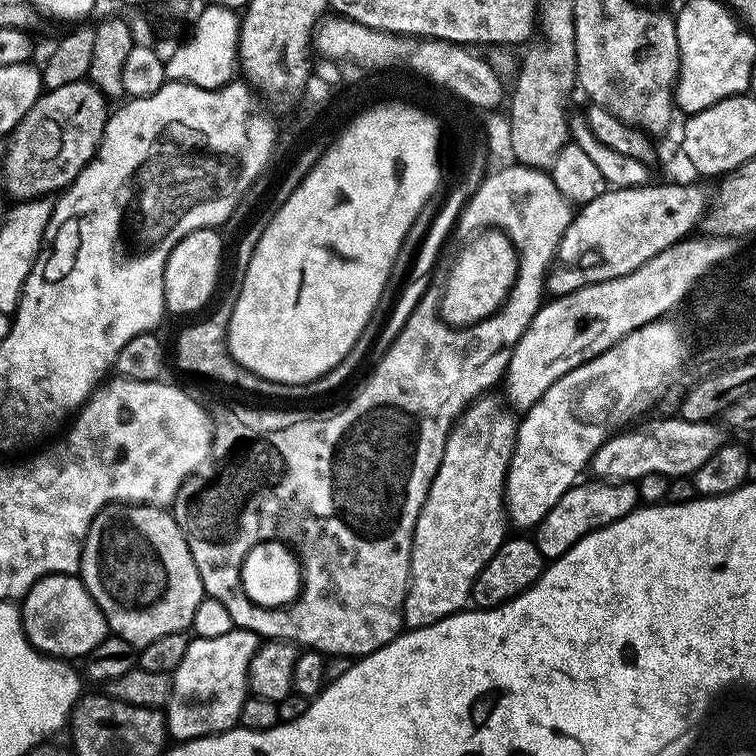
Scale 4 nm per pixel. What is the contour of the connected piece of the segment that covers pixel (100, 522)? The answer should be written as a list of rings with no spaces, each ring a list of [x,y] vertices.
[[[107,504],[94,522],[90,522],[78,575],[104,612],[109,633],[130,642],[137,650],[150,646],[154,638],[165,634],[188,632],[198,602],[206,598],[202,578],[198,578],[198,566],[194,566],[194,558],[190,558],[190,546],[186,546],[178,522],[167,507],[155,508],[153,504]]]

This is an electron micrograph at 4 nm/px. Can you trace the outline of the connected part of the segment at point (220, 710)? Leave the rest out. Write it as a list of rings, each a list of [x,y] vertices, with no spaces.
[[[231,628],[218,638],[192,638],[186,658],[172,673],[172,693],[166,705],[168,735],[183,742],[228,732],[240,722],[242,702],[248,697],[248,667],[261,645],[260,637],[250,630]]]

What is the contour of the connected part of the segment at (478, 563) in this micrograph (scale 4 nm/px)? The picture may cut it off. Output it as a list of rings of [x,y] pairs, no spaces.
[[[485,394],[468,405],[450,430],[438,474],[414,526],[404,628],[430,626],[469,603],[476,576],[506,539],[504,479],[516,445],[518,416],[501,397]]]

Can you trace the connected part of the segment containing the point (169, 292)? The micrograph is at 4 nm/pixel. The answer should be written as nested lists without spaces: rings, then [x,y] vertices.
[[[199,228],[186,234],[186,238],[182,238],[174,250],[170,250],[164,271],[164,307],[171,315],[172,312],[176,316],[188,316],[196,311],[199,313],[207,309],[215,297],[222,265],[226,260],[224,240],[218,233],[216,228]]]

